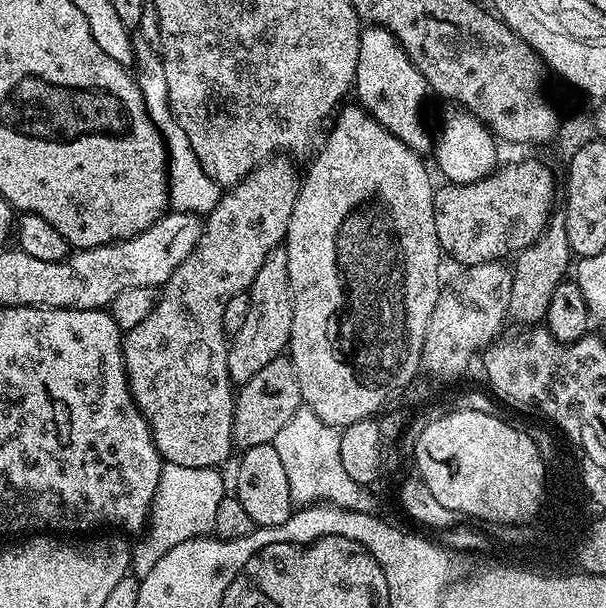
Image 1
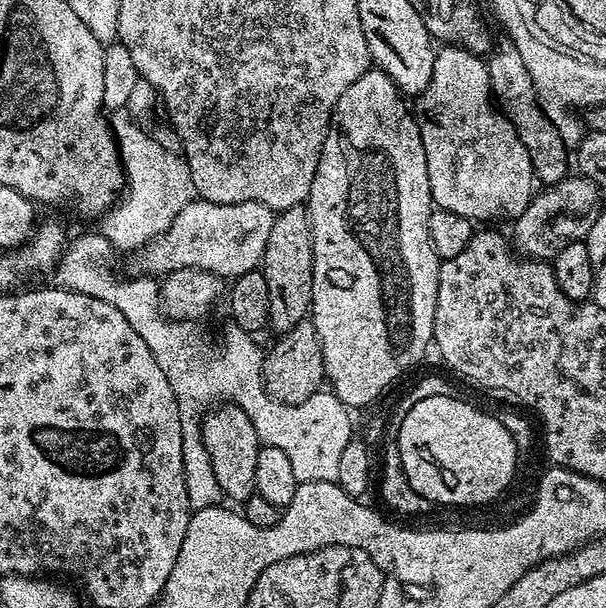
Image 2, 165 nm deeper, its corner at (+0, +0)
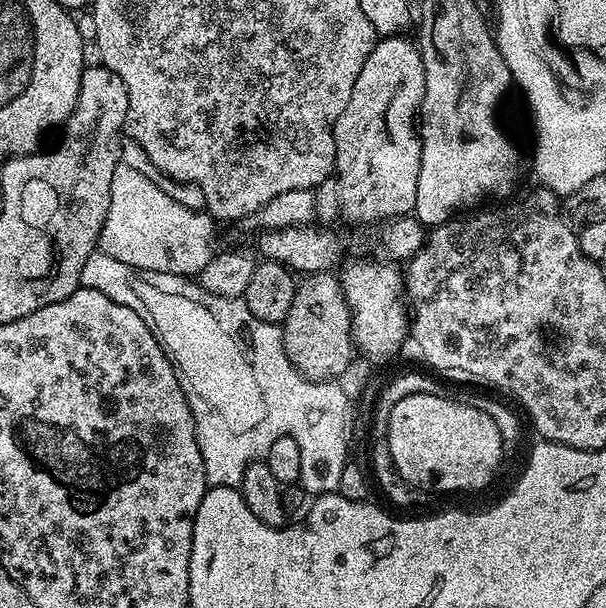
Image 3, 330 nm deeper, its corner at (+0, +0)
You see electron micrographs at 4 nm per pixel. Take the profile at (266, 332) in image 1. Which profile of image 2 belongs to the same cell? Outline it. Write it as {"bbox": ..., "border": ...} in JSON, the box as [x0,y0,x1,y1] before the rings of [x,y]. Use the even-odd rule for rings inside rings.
{"bbox":[262,204,312,333],"border":[[[304,204],[275,213],[276,221],[270,226],[270,238],[262,261],[269,294],[268,323],[273,333],[288,332],[297,322],[309,315],[312,307],[312,235],[308,210]]]}

